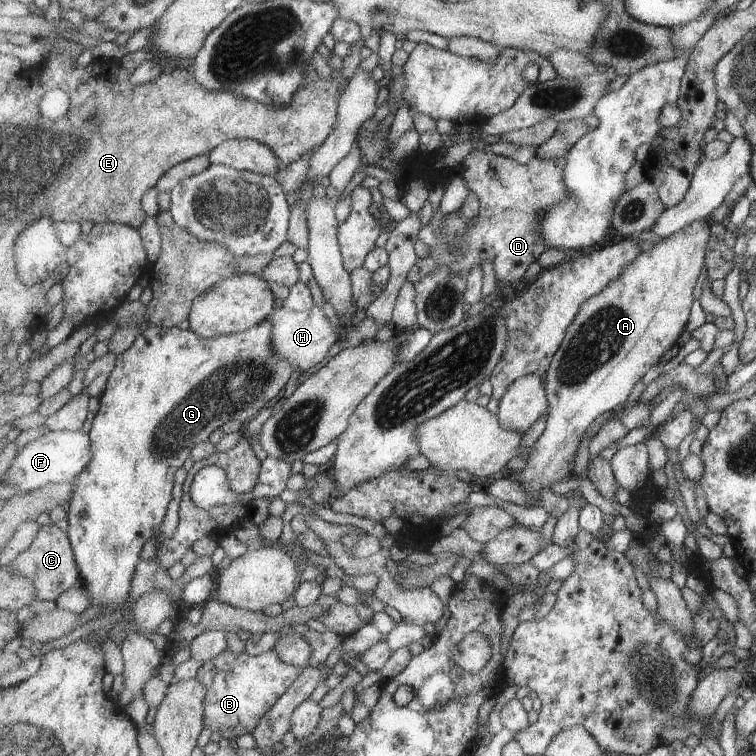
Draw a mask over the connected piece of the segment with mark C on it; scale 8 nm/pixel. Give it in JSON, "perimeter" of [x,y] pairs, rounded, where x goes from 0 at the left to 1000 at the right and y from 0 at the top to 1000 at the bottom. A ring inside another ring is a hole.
{"perimeter":[[[56,694],[46,717],[11,749],[17,759],[36,762],[49,775],[49,792],[74,795],[81,786],[97,778],[107,766],[104,749],[90,708],[74,694]]]}

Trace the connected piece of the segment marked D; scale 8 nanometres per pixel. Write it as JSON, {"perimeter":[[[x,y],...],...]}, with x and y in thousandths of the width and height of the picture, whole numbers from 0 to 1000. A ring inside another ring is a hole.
{"perimeter":[[[626,200],[612,212],[610,231],[619,241],[619,247],[631,255],[636,266],[636,280],[626,291],[626,296],[616,302],[615,319],[611,319],[611,332],[603,337],[595,337],[589,329],[589,319],[593,319],[594,311],[614,311],[614,295],[606,284],[594,286],[589,283],[575,269],[573,288],[565,299],[560,300],[560,313],[570,331],[570,339],[565,344],[554,343],[554,347],[544,354],[544,360],[538,362],[538,368],[545,374],[557,373],[562,365],[567,365],[570,360],[575,360],[581,352],[594,352],[599,360],[610,362],[619,368],[626,354],[638,352],[642,344],[649,344],[653,351],[653,360],[659,370],[673,373],[679,378],[680,373],[687,373],[694,360],[700,357],[700,352],[718,333],[726,329],[722,316],[718,315],[718,288],[726,280],[731,271],[745,267],[753,262],[753,249],[749,243],[747,220],[750,220],[750,209],[720,210],[706,206],[697,217],[687,217],[676,209],[653,204],[652,201]]]}

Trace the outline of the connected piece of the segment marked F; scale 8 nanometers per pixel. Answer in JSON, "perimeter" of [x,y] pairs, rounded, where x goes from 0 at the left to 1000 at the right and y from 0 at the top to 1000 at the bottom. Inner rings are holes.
{"perimeter":[[[63,570],[54,578],[46,578],[37,589],[22,595],[12,624],[9,624],[8,644],[12,652],[41,651],[65,639],[94,639],[123,608],[120,579],[108,570]]]}

